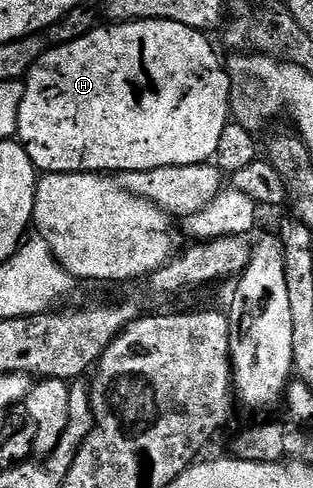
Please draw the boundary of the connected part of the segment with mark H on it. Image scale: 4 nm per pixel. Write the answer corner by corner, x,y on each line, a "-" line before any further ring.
143,20
142,22
119,22
116,24
101,24
92,30
87,36
83,36
74,42
68,42
62,46
53,46
46,49
41,59
34,64
31,72
23,79
23,89
21,91
21,103
19,104
19,124
17,125
17,138
22,146
24,146
27,156
31,156
33,165
38,171
46,174
105,174
117,176
126,170
150,170
151,168
167,168
168,166
182,166
183,164
199,164
200,162
210,161
216,155
219,148
219,135
223,132
223,128
231,120
231,107
229,105
229,71
226,63
221,62
219,55
213,51
213,46
208,42
206,35
195,28
187,28
187,24
179,24
171,20

